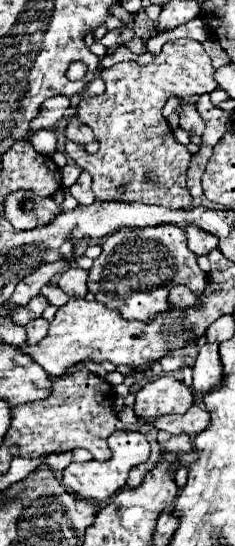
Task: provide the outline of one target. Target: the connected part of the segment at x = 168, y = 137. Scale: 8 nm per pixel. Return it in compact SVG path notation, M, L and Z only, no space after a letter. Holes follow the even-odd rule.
M176 39L166 43L152 63L118 63L104 69L100 77L106 83L106 91L98 97L82 99L76 107L80 121L86 123L100 141L98 153L90 155L84 147L72 141L64 143L66 155L92 175L92 191L96 199L162 205L168 209L190 207L192 195L186 189L186 171L192 155L184 145L176 143L168 121L162 117L162 107L172 95L190 100L196 92L198 95L210 94L218 87L212 61L202 43ZM148 173L154 173L152 183L146 181Z

